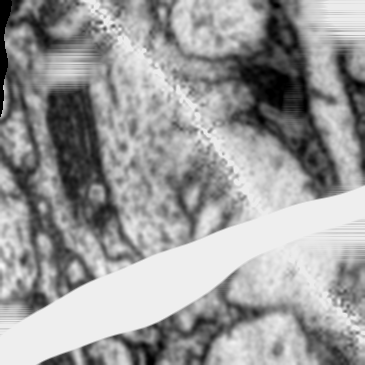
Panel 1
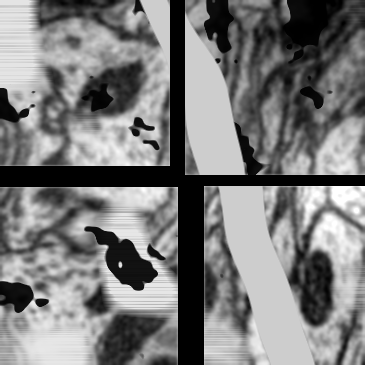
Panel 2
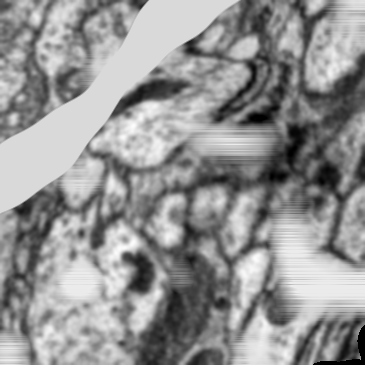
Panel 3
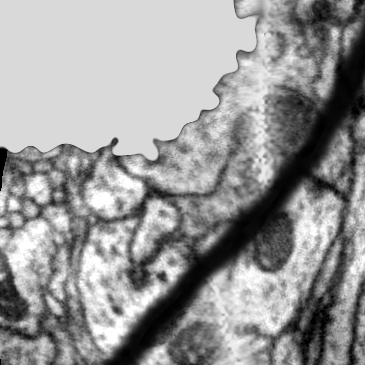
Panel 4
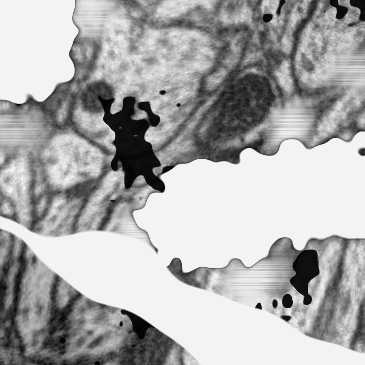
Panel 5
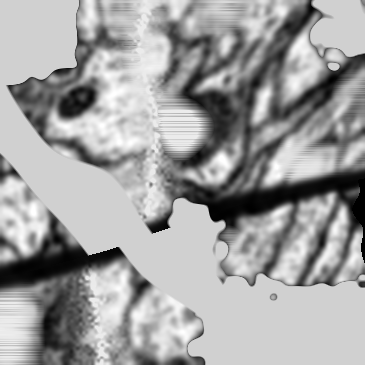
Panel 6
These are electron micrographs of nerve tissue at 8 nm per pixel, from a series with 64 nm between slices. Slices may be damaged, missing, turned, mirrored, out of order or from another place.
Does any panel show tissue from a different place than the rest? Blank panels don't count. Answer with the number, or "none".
1

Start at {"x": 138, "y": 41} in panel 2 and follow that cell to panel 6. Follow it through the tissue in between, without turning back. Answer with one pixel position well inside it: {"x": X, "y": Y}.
{"x": 119, "y": 103}

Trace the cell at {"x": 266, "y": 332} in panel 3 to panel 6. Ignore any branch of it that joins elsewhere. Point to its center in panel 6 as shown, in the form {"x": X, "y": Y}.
{"x": 178, "y": 318}

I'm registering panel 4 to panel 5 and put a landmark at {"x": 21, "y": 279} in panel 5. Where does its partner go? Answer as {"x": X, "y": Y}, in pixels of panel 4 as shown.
{"x": 83, "y": 285}

